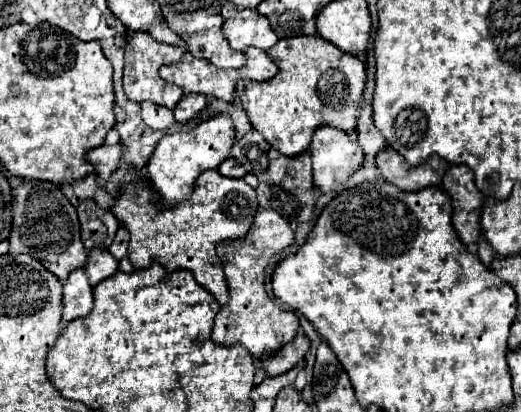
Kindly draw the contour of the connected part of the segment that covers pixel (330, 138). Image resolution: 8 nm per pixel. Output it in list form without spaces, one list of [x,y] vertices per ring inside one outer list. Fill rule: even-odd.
[[[328,125],[316,129],[308,151],[312,155],[314,185],[324,193],[344,189],[348,177],[364,161],[364,151],[350,139],[350,133]]]

